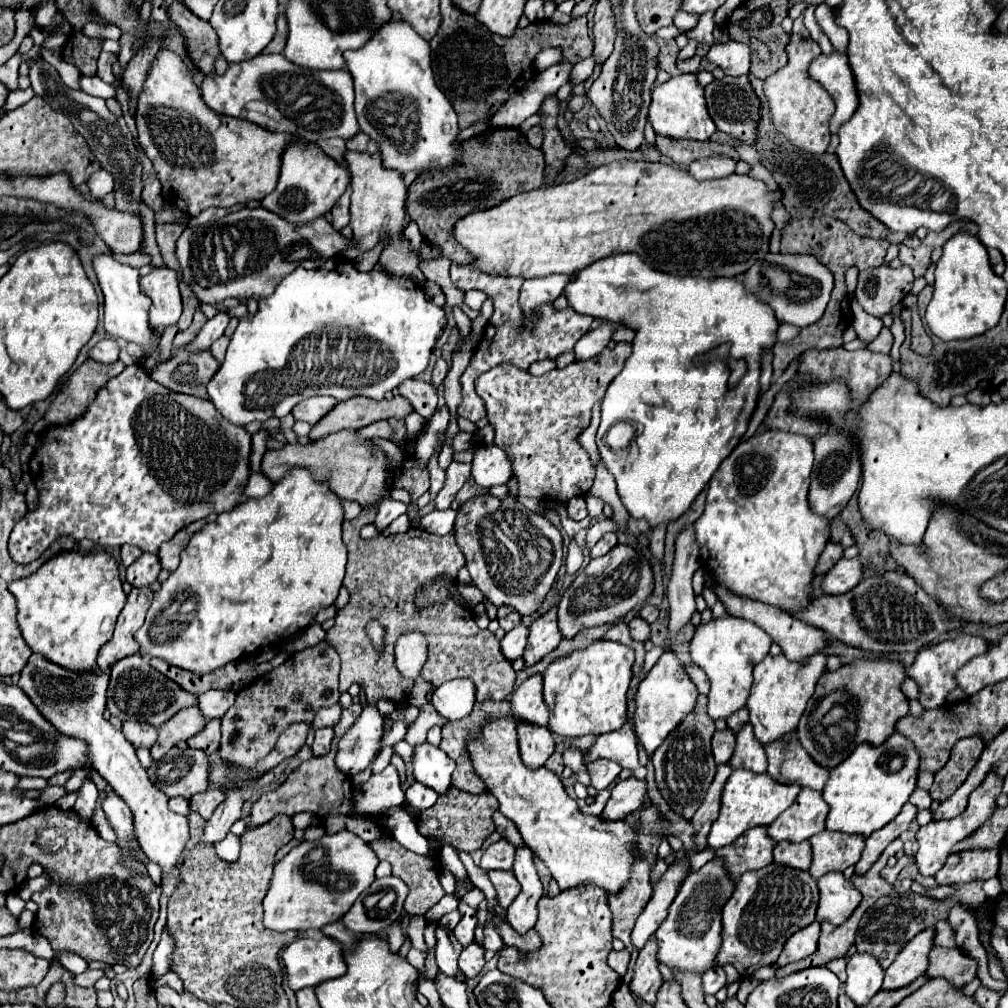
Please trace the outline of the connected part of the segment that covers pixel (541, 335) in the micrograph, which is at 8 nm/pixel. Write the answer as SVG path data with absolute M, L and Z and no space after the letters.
M462 264L450 266L450 278L452 282L460 288L460 290L482 290L484 294L488 294L490 298L494 298L494 314L488 320L488 326L482 334L480 344L476 346L476 352L472 356L470 366L466 368L466 372L460 376L460 386L462 386L462 402L458 406L458 416L468 418L470 422L478 422L480 418L484 418L484 402L480 400L478 394L474 394L474 380L478 374L508 362L512 366L518 366L522 370L528 370L528 366L536 360L544 360L544 358L556 358L568 350L574 348L574 344L588 332L590 324L594 322L592 316L584 316L578 314L576 310L572 310L570 306L564 310L556 310L552 304L544 304L540 306L538 318L536 322L524 322L522 318L522 308L518 304L518 292L520 286L524 282L524 278L506 278L506 276L498 276L498 274L486 274L482 270L478 270L472 264Z

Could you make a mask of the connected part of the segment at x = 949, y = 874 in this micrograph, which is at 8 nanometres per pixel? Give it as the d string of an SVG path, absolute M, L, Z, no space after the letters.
M970 850L964 854L952 854L934 878L938 886L988 880L996 876L998 862L998 850Z

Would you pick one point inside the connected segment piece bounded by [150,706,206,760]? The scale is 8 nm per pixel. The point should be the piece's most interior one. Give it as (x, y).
(188, 722)

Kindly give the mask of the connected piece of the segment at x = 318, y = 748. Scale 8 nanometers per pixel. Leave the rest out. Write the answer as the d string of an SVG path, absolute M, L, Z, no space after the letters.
M320 728L316 730L316 738L312 744L312 756L324 756L330 750L330 742L334 738L334 730L332 728Z

